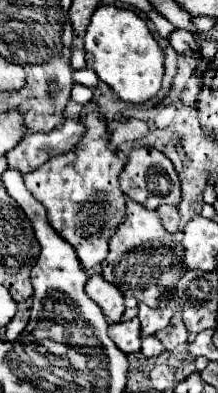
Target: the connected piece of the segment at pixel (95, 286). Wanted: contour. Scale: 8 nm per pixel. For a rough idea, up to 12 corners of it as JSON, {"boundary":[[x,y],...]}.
{"boundary":[[93,275],[85,293],[109,323],[121,321],[125,305],[117,287]]}

